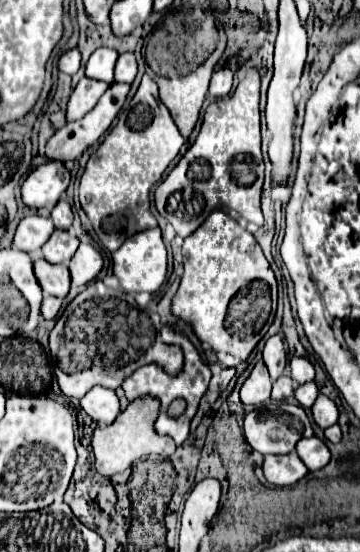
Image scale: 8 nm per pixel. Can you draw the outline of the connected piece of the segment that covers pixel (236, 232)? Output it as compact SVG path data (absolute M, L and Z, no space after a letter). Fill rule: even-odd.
M215 210L191 236L183 242L183 278L177 294L171 300L171 312L177 320L189 324L195 336L215 350L215 332L225 330L225 314L231 298L253 280L269 284L271 292L277 290L275 274L253 238L251 232L241 228L229 214Z

